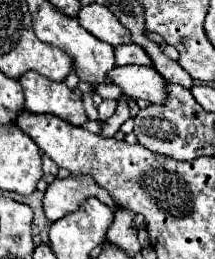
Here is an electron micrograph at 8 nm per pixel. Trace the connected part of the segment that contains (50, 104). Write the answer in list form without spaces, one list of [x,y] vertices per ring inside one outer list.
[[[26,71],[18,79],[26,95],[26,111],[32,115],[56,115],[70,125],[84,125],[88,121],[82,107],[82,97],[76,95],[66,83],[46,79],[36,71]]]

